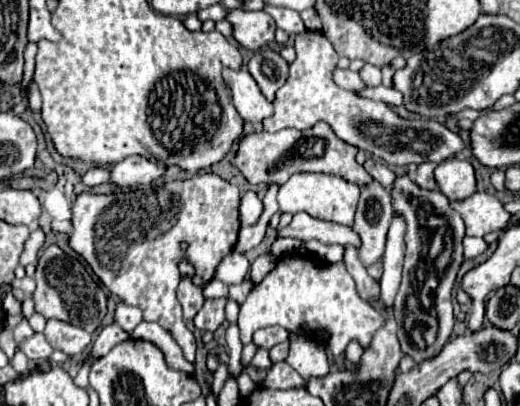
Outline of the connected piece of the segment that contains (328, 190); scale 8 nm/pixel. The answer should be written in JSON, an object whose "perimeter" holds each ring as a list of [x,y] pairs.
{"perimeter":[[[293,174],[281,188],[277,194],[281,212],[289,212],[289,214],[297,214],[297,212],[307,212],[313,218],[319,220],[329,220],[329,222],[337,222],[343,226],[351,226],[353,224],[353,214],[357,208],[357,200],[359,200],[359,186],[353,182],[347,182],[343,178],[331,176],[331,174]]]}

